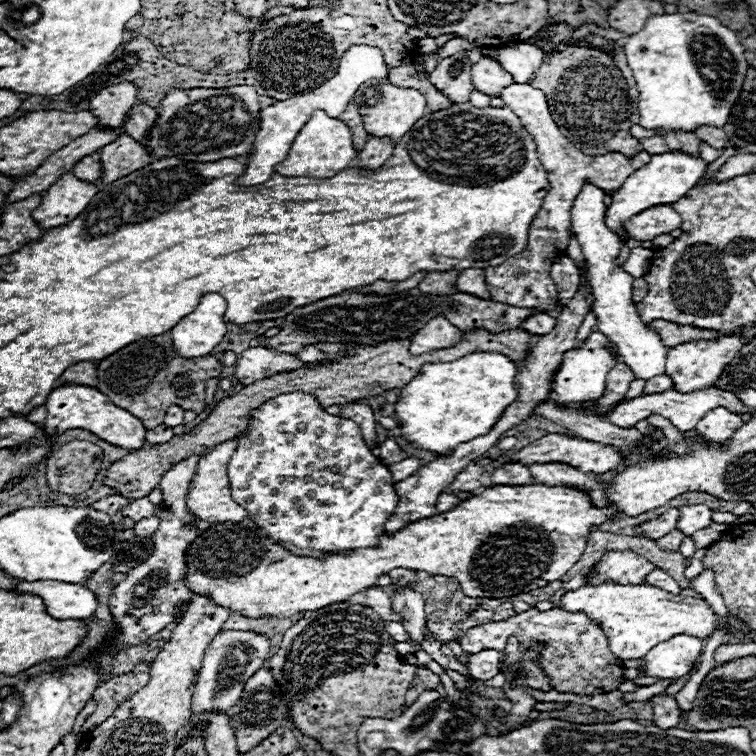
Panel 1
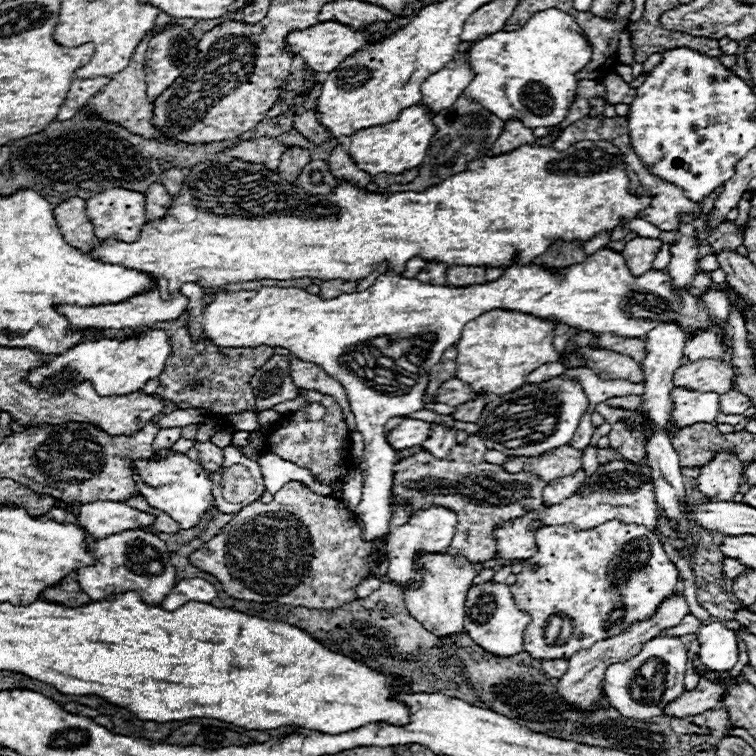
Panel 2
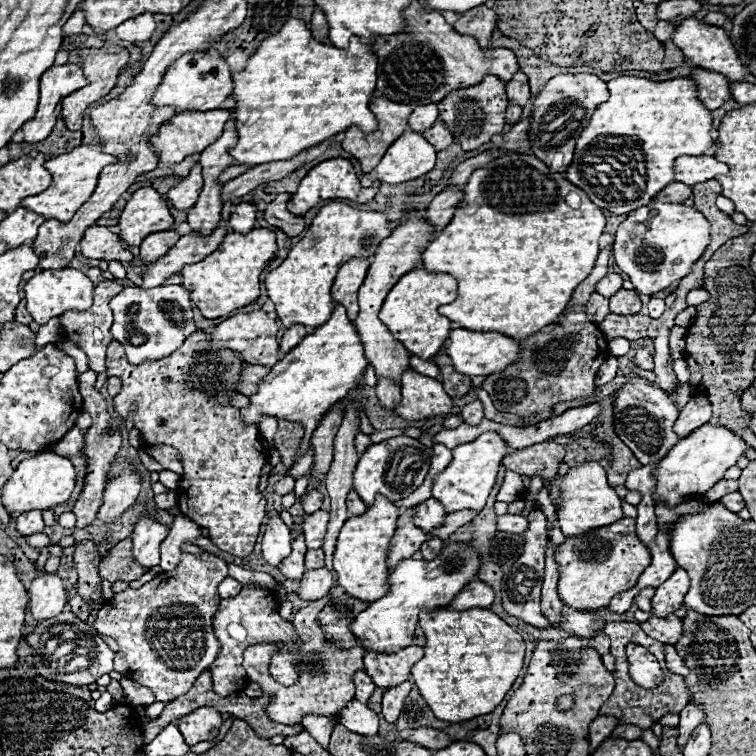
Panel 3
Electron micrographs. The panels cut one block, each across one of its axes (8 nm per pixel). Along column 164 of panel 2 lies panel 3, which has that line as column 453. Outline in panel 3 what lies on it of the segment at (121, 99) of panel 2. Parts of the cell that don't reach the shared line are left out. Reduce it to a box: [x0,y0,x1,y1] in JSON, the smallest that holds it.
[424,122,454,152]

